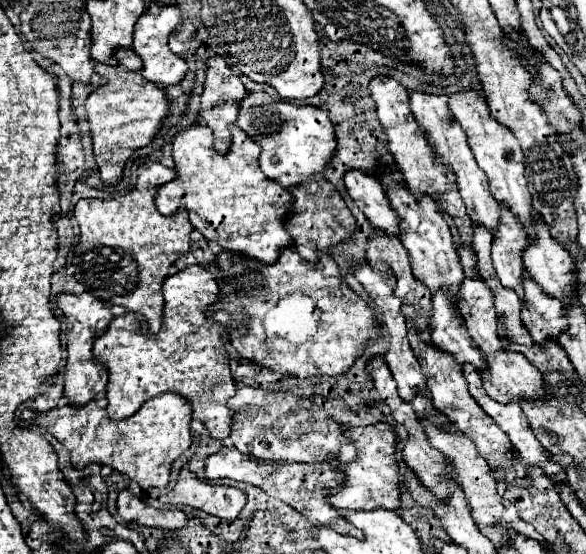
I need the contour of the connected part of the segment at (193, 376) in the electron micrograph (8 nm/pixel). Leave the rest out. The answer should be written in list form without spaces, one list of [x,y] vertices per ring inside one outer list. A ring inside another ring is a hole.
[[[191,265],[163,283],[163,297],[165,297],[165,319],[161,331],[157,335],[147,335],[147,327],[143,327],[145,319],[137,315],[137,323],[133,325],[133,313],[123,317],[115,317],[103,337],[95,341],[95,359],[103,361],[109,367],[109,385],[107,385],[107,399],[109,407],[107,413],[111,419],[127,419],[139,411],[139,407],[153,399],[155,395],[175,391],[191,401],[192,418],[197,419],[209,429],[213,439],[225,439],[231,433],[231,419],[233,413],[227,407],[227,399],[235,395],[235,379],[229,369],[229,353],[223,347],[223,339],[219,333],[219,325],[207,317],[207,309],[211,303],[219,301],[219,283],[213,273],[205,271],[199,265]]]

